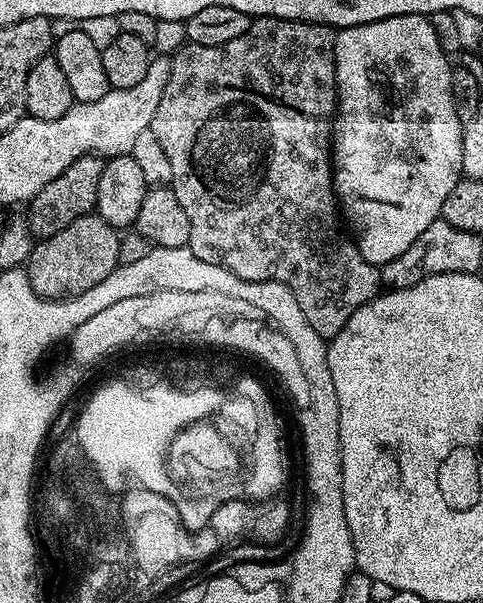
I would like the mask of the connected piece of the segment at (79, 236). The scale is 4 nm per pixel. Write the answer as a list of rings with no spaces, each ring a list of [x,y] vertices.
[[[97,212],[80,216],[68,228],[60,228],[35,245],[28,259],[30,287],[41,298],[72,298],[88,292],[119,266],[121,243],[119,227],[108,224]]]

